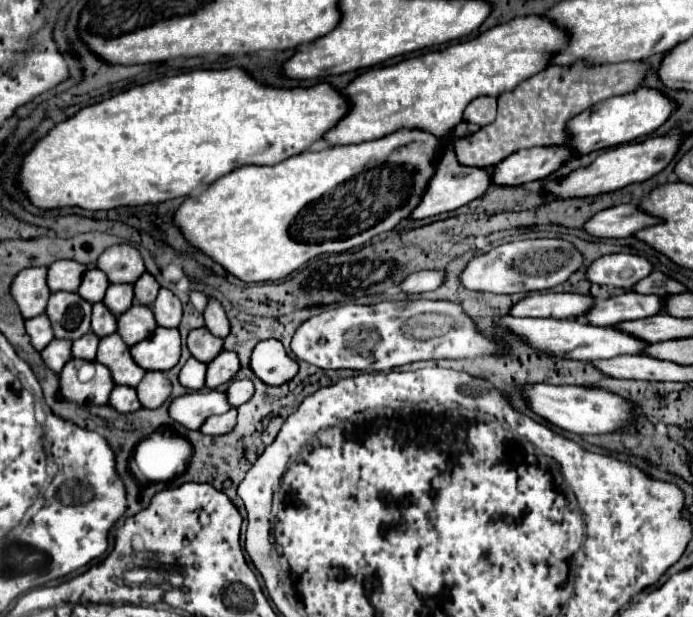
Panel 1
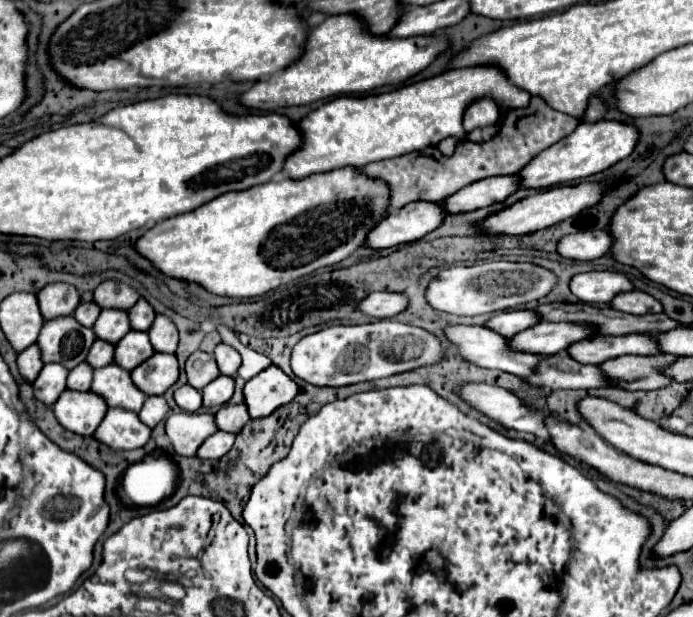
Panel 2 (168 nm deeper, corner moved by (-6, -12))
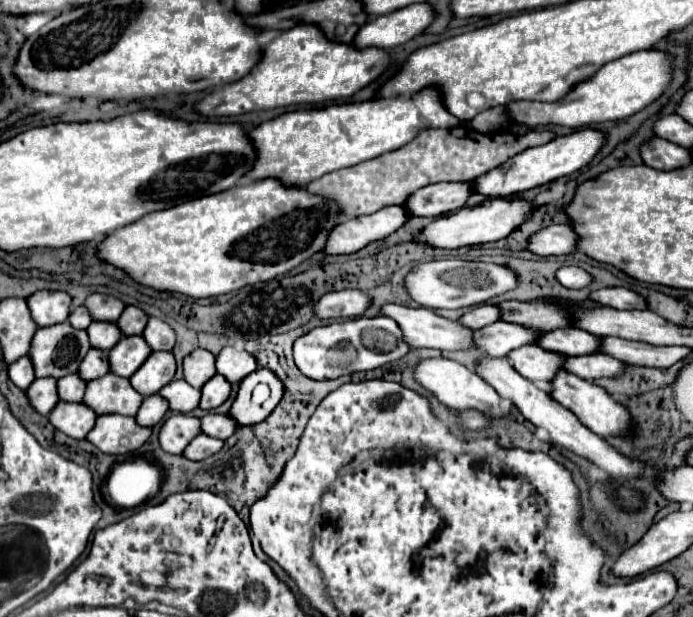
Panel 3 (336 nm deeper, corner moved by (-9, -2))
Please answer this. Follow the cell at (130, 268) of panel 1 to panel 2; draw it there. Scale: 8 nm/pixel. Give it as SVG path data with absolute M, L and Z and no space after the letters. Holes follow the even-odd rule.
M106 280L94 290L92 302L98 304L102 310L106 310L106 308L128 310L138 302L138 294L136 294L136 290L132 290L130 286L126 286L122 282Z

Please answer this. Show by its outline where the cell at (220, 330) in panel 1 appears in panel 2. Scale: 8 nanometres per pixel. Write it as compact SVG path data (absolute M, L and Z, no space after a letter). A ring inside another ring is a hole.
M218 344L216 350L214 350L214 360L218 364L220 374L230 376L230 378L236 378L238 376L238 368L242 364L242 358L240 358L240 354L232 346Z

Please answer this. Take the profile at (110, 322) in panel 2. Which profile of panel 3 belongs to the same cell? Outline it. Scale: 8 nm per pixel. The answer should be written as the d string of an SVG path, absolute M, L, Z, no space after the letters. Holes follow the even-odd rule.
M91 322L91 326L87 328L87 334L89 334L91 346L101 350L111 350L123 338L115 322Z

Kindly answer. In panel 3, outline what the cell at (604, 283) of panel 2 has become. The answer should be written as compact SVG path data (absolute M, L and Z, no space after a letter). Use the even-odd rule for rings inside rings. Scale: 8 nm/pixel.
M563 266L557 270L555 276L567 288L585 288L593 282L593 276L579 266Z

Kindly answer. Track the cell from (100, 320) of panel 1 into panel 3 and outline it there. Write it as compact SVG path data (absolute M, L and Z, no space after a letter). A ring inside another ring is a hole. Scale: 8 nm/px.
M89 350L85 360L79 366L79 374L83 380L93 380L109 372L109 362L107 362L107 352L105 350Z

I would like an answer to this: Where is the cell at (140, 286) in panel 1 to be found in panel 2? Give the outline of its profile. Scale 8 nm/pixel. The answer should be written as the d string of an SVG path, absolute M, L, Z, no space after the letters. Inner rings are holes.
M138 300L138 302L128 310L128 318L130 318L130 328L132 328L132 330L146 332L146 330L152 326L156 314L154 314L152 306L150 306L146 300Z

